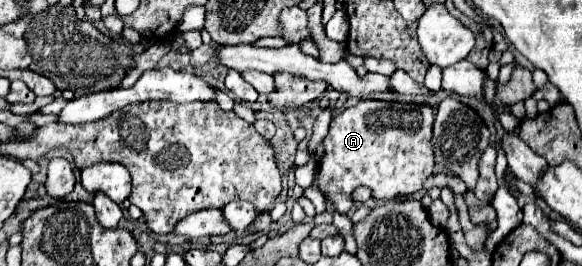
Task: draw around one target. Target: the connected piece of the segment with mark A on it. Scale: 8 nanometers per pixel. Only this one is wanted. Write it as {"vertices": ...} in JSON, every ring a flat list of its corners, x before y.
{"vertices":[[360,100,356,106,346,108,332,118,330,130,324,138,324,156,318,162,318,188,326,198,330,198,336,212,346,214,352,208,352,190,356,186,368,186,372,198,392,200,398,196,414,194,422,188,424,180,434,172,434,152,432,152,432,124,434,110,430,106,416,104,392,104,380,100]]}

